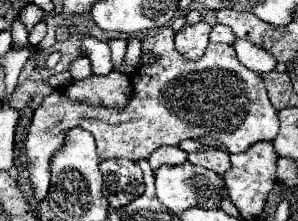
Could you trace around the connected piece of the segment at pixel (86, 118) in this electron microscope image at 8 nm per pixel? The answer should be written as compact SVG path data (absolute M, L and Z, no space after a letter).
M170 25L144 35L142 53L152 61L142 63L130 75L132 101L128 109L104 109L72 101L64 89L54 89L34 111L28 129L26 153L34 193L42 201L50 185L50 157L62 147L68 129L82 127L96 139L100 159L148 159L160 145L178 145L182 139L210 135L220 139L228 153L242 153L258 141L274 141L278 133L278 111L272 107L262 77L244 69L232 45L210 43L204 57L190 61L174 49L174 31Z

